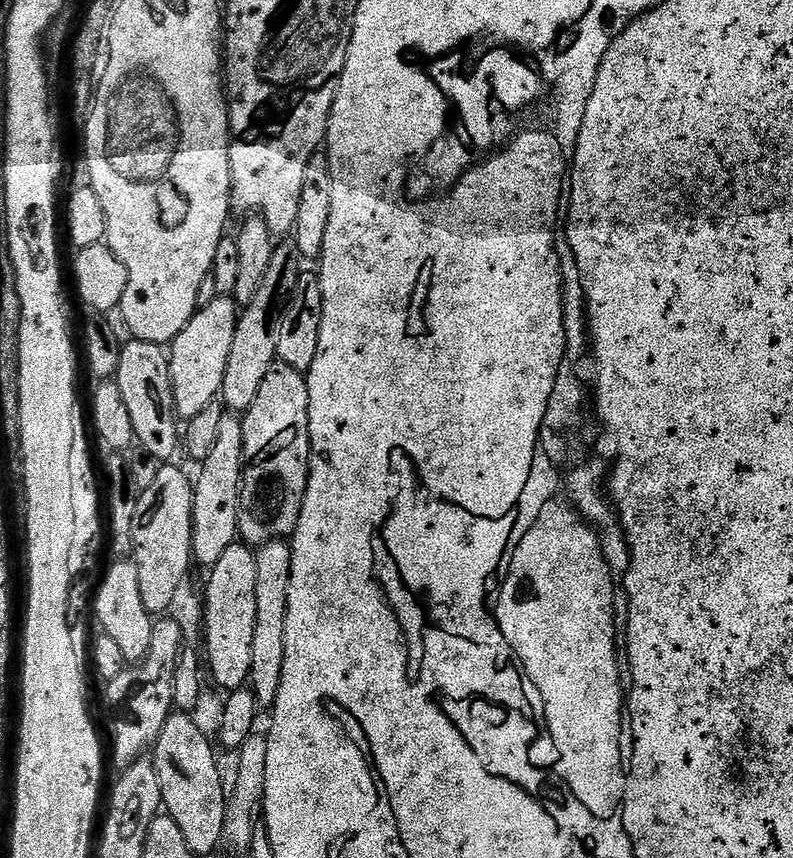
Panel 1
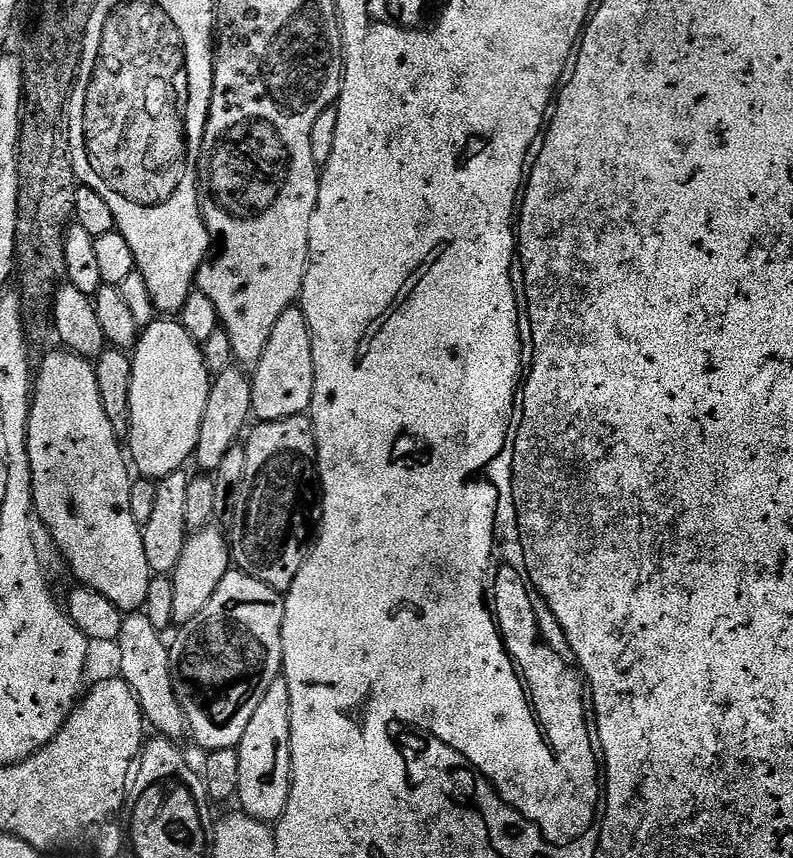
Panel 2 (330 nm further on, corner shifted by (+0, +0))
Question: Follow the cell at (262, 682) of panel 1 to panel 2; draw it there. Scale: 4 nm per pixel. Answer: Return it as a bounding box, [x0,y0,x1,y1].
[236,679,292,825]

